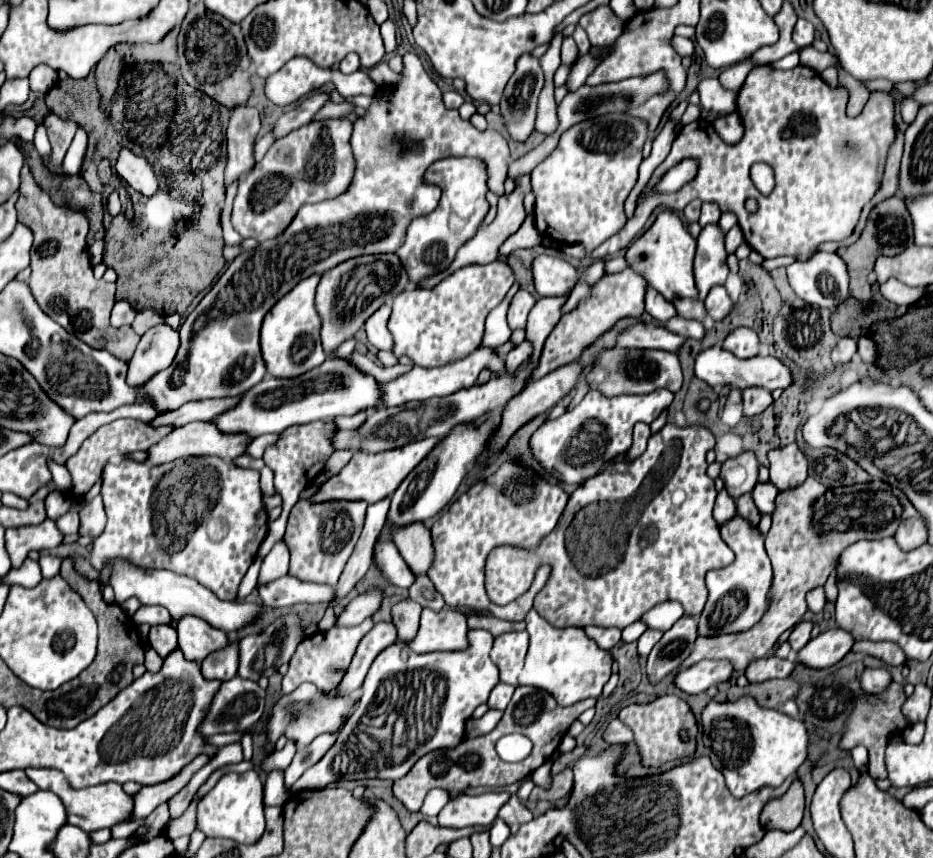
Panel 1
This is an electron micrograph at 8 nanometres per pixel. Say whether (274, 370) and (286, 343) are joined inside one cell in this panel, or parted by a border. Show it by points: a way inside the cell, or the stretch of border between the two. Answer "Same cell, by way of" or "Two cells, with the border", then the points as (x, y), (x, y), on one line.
Same cell, by way of (279, 366)

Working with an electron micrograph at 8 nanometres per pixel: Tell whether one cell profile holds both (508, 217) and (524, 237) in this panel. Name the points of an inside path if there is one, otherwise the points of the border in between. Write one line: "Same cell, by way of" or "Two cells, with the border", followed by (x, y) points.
Two cells, with the border (499, 254), (499, 248), (502, 246), (502, 243), (519, 230), (528, 213)

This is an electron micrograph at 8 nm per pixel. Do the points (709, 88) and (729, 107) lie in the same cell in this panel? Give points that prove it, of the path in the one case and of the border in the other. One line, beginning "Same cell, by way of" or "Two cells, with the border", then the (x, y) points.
Same cell, by way of (719, 98)

